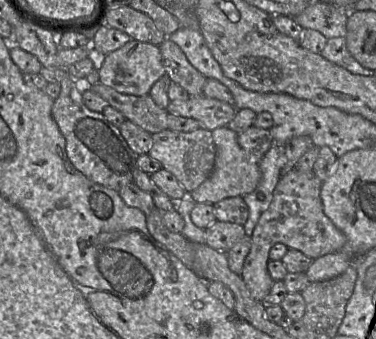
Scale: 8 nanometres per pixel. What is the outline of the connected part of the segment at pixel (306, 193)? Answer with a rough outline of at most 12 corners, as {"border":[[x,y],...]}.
{"border":[[294,168],[250,236],[240,274],[263,302],[275,244],[311,260],[341,251],[322,182]]}

